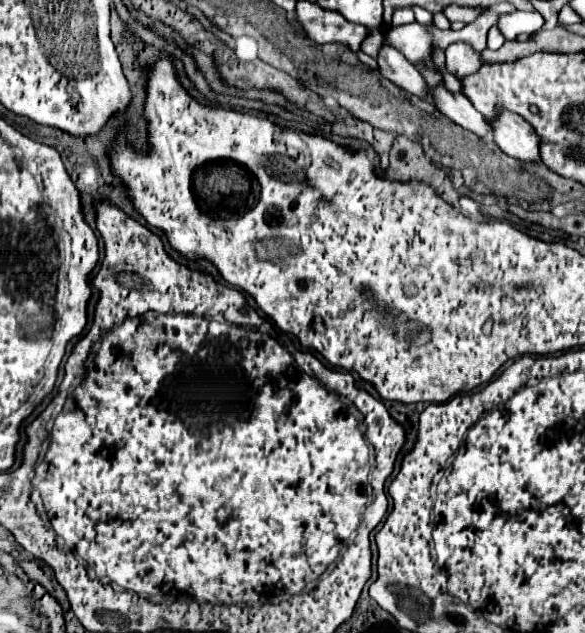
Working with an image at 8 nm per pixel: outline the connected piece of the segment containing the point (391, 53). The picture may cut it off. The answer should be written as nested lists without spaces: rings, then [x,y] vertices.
[[[383,43],[383,49],[381,49],[377,61],[379,61],[379,71],[383,77],[393,81],[401,89],[409,91],[411,95],[427,99],[427,81],[397,49]]]

